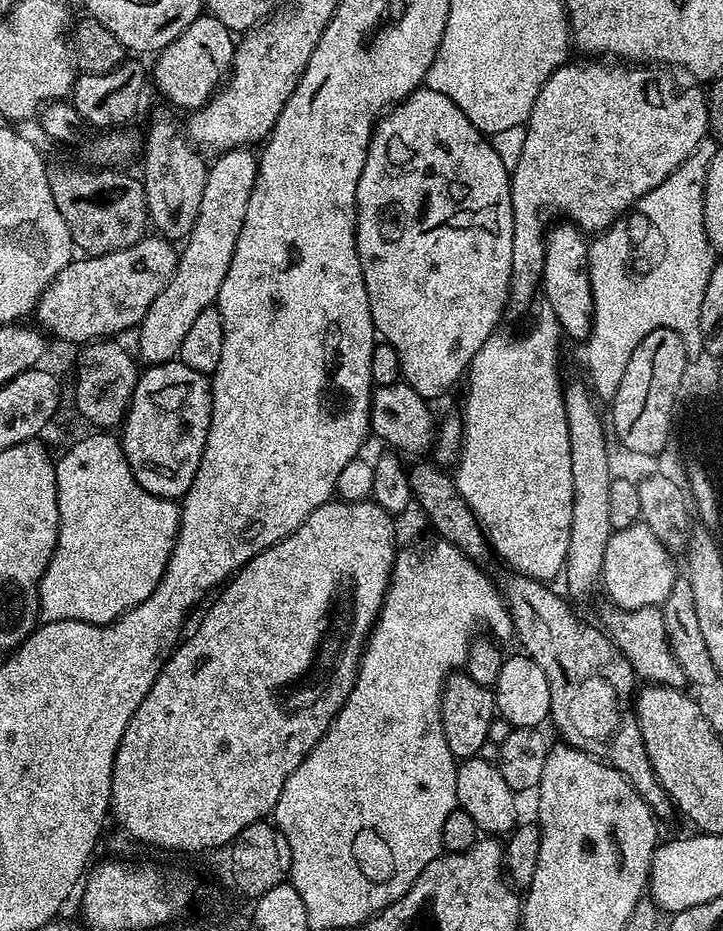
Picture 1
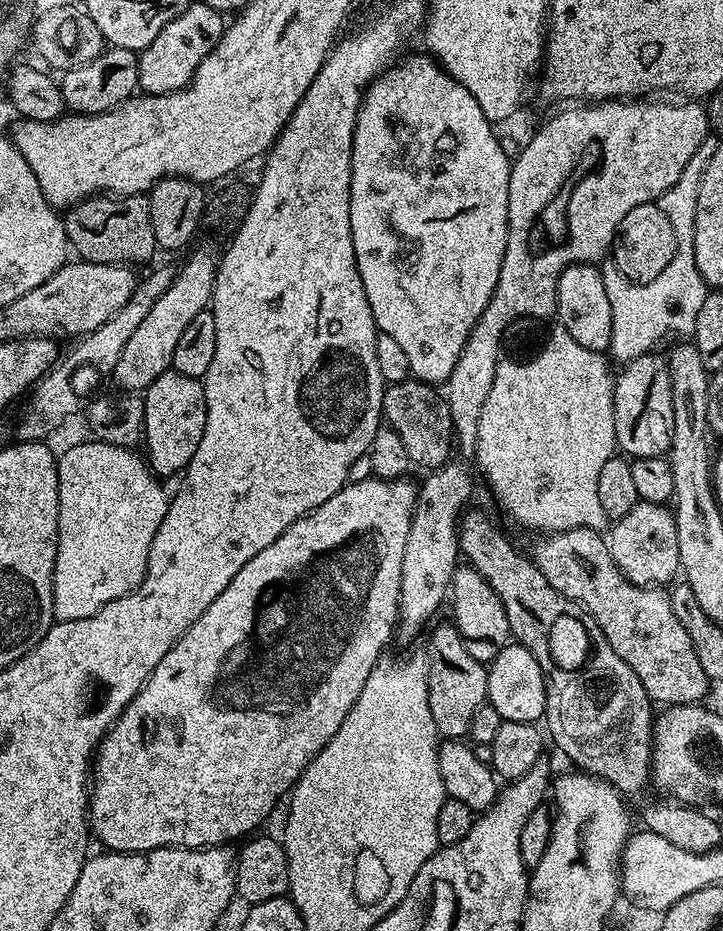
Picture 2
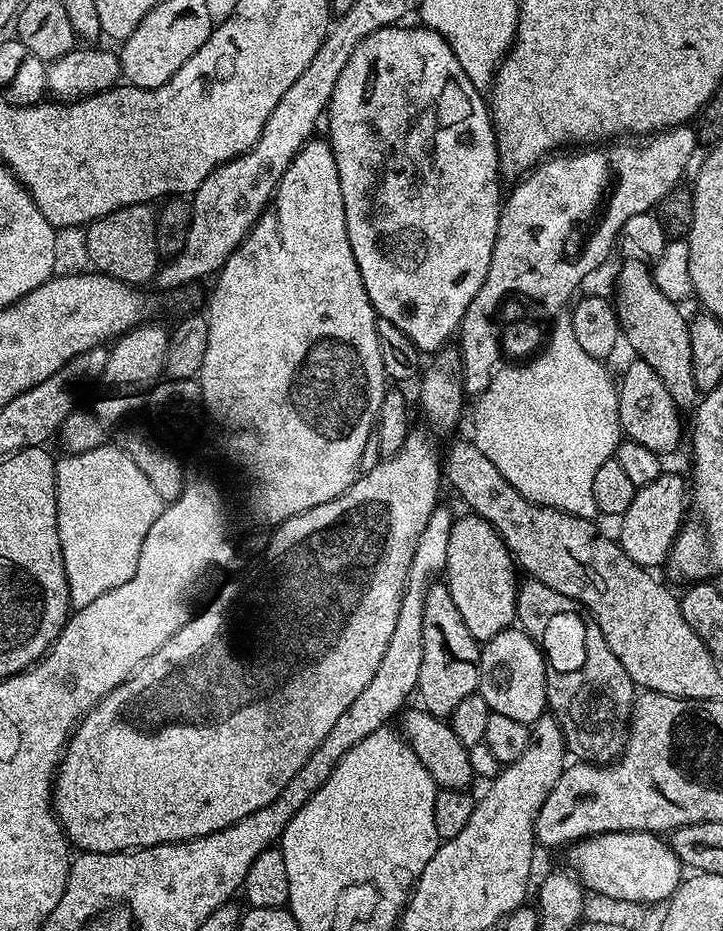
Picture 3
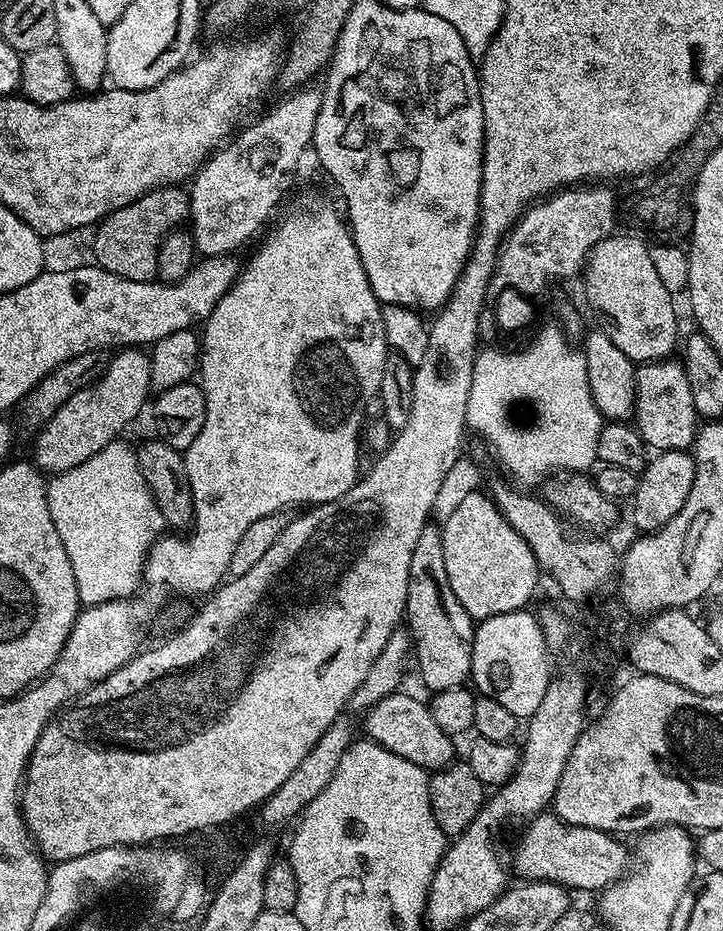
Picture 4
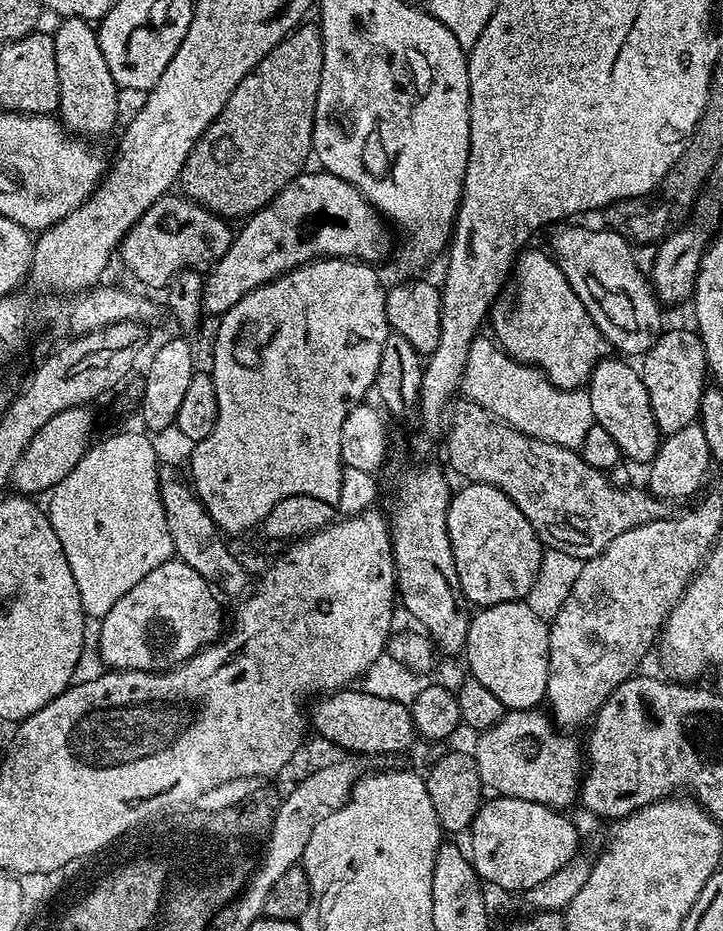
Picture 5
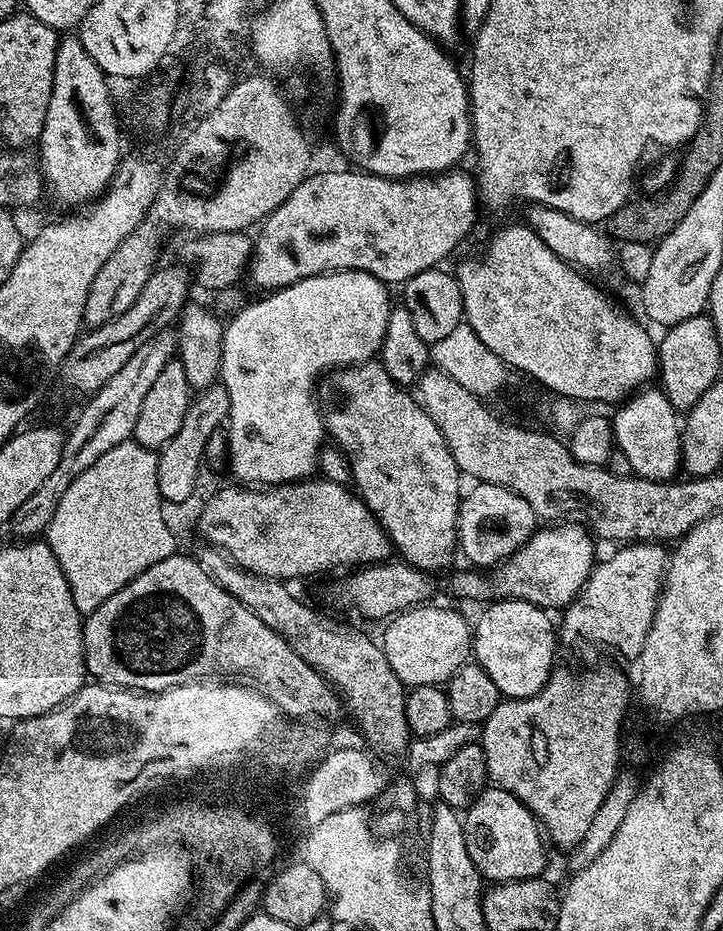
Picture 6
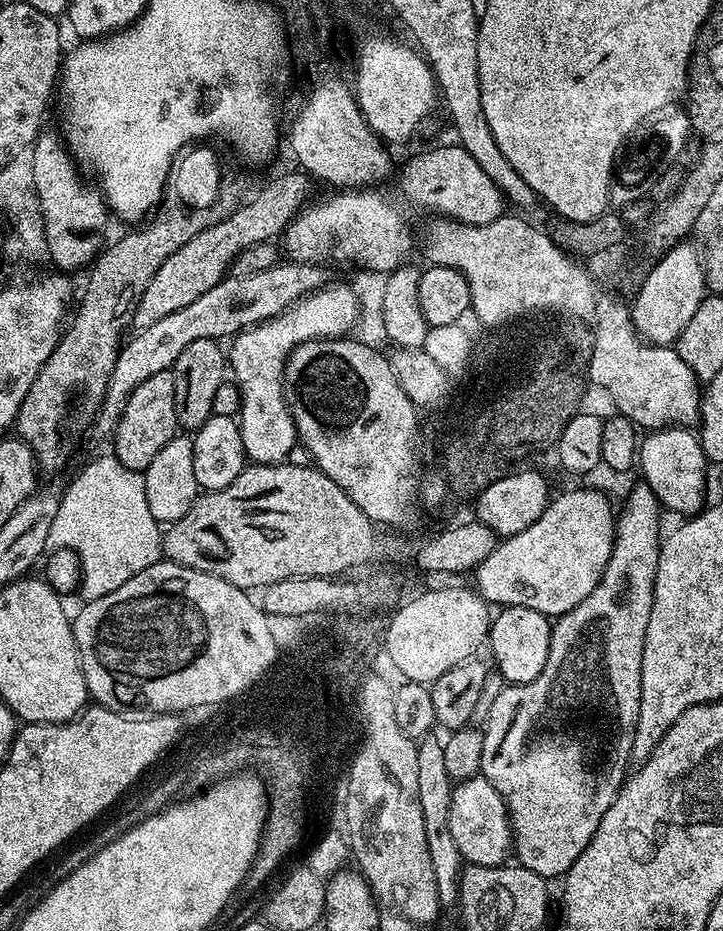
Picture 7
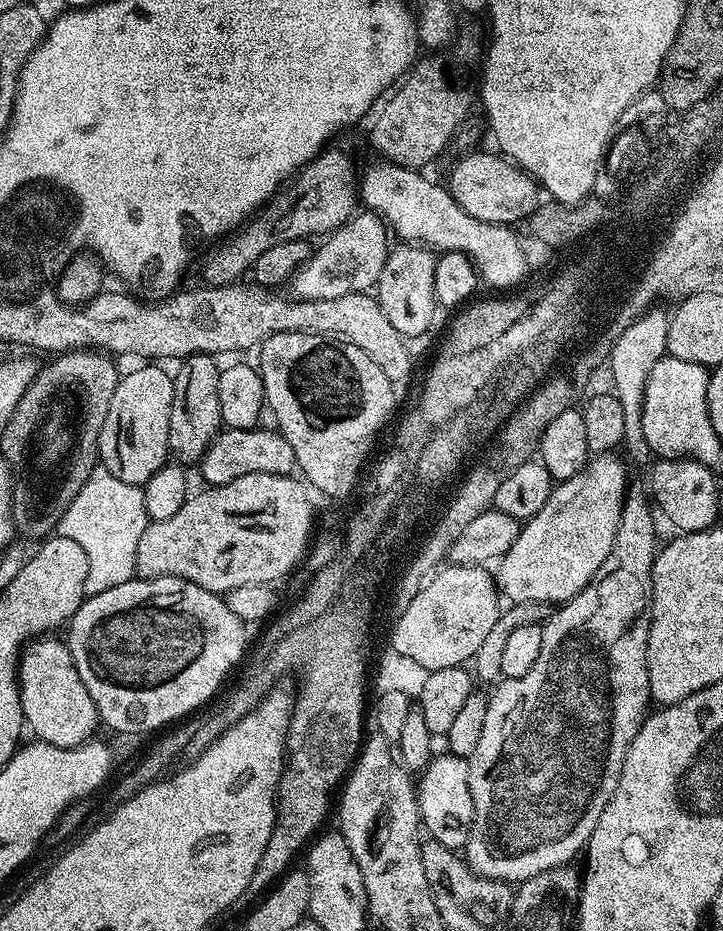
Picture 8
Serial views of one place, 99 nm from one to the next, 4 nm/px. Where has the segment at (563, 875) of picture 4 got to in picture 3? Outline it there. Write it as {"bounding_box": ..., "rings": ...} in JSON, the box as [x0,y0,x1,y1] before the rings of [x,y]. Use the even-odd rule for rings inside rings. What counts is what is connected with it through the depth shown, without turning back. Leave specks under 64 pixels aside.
{"bounding_box":[567,832,682,906],"rings":[[[602,832],[599,836],[589,836],[575,841],[567,849],[571,871],[589,893],[606,898],[622,899],[643,906],[656,906],[672,899],[682,879],[682,865],[672,853],[671,847],[664,844],[654,832]]]}

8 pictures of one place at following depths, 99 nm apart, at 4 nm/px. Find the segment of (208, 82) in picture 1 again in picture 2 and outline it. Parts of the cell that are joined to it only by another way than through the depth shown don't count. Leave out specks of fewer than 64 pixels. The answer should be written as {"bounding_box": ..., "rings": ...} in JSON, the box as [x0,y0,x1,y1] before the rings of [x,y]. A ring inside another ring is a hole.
{"bounding_box":[138,2,226,96],"rings":[[[192,2],[178,18],[174,18],[164,27],[162,34],[150,42],[144,51],[139,53],[138,82],[141,93],[157,96],[158,94],[170,94],[177,92],[179,88],[185,88],[192,80],[194,70],[218,46],[226,27],[226,20],[215,8],[206,6],[203,2]]]}

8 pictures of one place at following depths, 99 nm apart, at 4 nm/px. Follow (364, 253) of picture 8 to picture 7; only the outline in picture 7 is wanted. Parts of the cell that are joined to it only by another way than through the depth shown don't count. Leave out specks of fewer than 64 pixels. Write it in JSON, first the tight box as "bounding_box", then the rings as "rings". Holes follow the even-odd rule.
{"bounding_box":[95,262,329,433],"rings":[[[281,262],[270,270],[258,270],[249,276],[229,274],[218,282],[218,286],[206,290],[202,298],[190,302],[190,306],[182,306],[182,310],[174,310],[174,314],[166,314],[166,318],[158,318],[158,322],[139,329],[135,333],[137,336],[121,347],[100,413],[96,416],[95,431],[115,433],[132,391],[142,386],[150,374],[169,371],[178,354],[182,354],[190,342],[198,342],[198,338],[223,341],[224,336],[235,337],[253,324],[261,324],[271,316],[282,314],[305,296],[325,287],[329,283],[328,271],[319,264]]]}

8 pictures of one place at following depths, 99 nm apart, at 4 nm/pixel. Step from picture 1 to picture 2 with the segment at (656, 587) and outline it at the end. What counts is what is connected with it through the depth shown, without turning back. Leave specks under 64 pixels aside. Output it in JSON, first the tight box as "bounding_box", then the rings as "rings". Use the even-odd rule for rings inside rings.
{"bounding_box":[607,500,680,586],"rings":[[[641,500],[621,520],[611,525],[612,533],[607,533],[608,553],[614,558],[614,562],[622,570],[622,574],[632,584],[645,586],[664,586],[667,580],[675,581],[680,572],[680,559],[678,558],[678,530],[676,529],[676,517],[673,509],[668,504],[655,504]]]}

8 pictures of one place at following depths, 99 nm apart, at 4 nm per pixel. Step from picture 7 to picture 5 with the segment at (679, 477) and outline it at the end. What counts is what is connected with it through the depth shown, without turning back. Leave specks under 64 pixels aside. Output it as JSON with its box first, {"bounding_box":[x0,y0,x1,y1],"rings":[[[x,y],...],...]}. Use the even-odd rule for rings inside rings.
{"bounding_box":[586,356,662,463],"rings":[[[607,356],[596,364],[586,385],[593,421],[609,431],[621,455],[629,461],[651,463],[660,448],[662,433],[654,421],[650,396],[642,382],[639,369],[618,356]]]}

